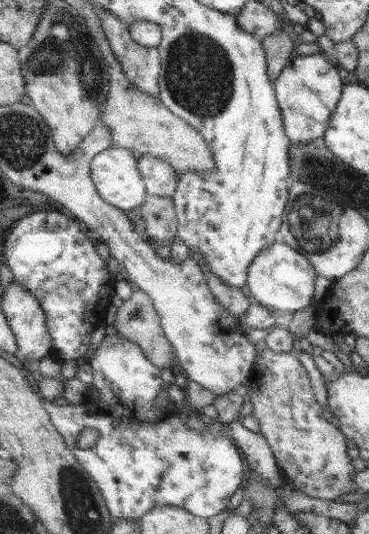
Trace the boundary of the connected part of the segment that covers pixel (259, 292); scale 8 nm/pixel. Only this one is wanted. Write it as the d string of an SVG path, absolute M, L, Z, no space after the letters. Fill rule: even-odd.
M279 239L255 258L251 268L248 269L247 286L253 298L260 305L269 307L271 310L295 313L307 309L309 304L314 302L317 275L317 270L311 263L311 259L306 258L300 254L299 250Z

